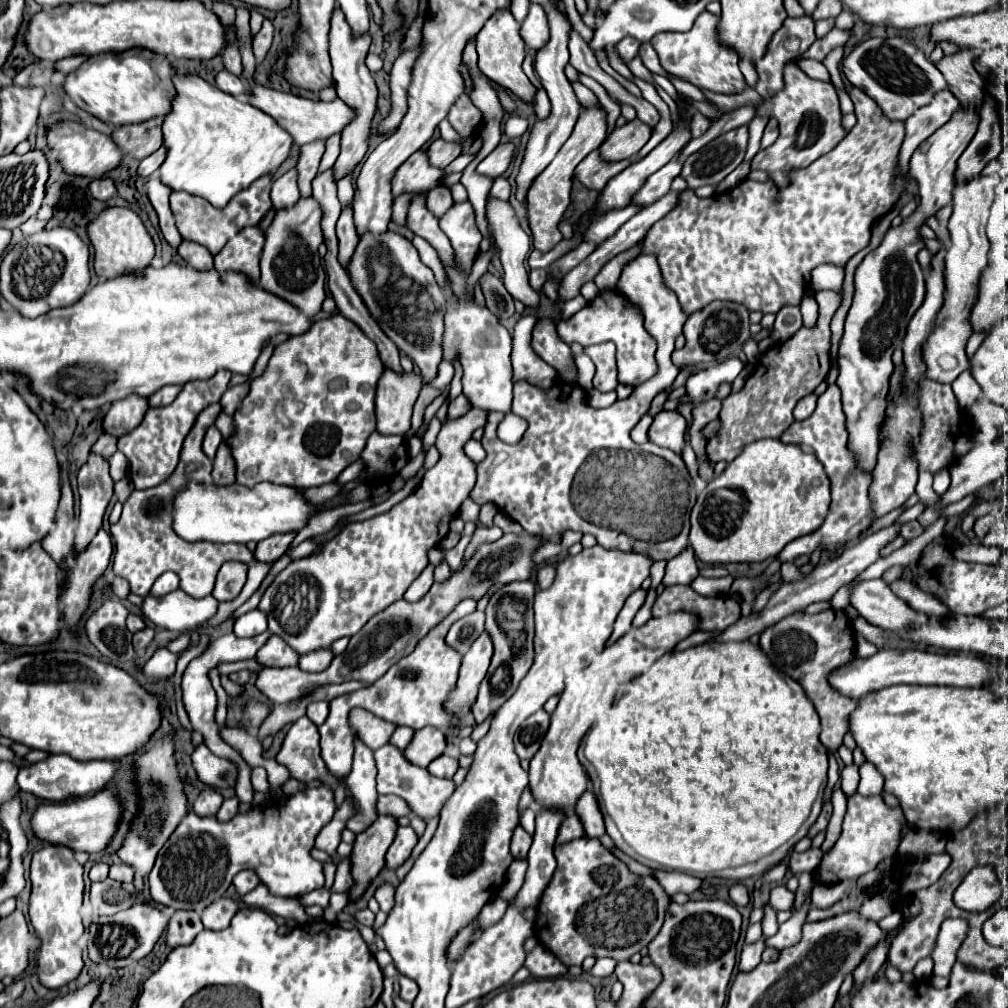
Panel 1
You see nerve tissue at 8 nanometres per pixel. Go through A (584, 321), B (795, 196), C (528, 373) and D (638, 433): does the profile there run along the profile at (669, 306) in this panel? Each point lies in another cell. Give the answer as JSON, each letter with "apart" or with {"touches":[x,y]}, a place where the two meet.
{"A":{"touches":[645,330]},"B":{"touches":[665,283]},"C":{"touches":[536,385]},"D":{"touches":[632,428]}}

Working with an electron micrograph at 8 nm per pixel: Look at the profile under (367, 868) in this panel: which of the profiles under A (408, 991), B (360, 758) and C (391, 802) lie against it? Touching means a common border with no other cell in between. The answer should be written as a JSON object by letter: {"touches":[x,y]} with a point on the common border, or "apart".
{"A":"apart","B":{"touches":[369,825]},"C":{"touches":[388,814]}}

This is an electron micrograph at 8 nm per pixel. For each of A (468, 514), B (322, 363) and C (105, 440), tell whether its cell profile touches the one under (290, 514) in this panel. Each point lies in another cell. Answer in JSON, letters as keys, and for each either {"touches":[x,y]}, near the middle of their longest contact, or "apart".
{"A":"apart","B":{"touches":[269,482]},"C":"apart"}

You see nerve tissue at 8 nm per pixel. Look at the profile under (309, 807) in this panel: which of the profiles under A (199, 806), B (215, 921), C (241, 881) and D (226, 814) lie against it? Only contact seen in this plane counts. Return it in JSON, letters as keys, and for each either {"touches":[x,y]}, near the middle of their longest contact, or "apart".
{"A":{"touches":[201,815]},"B":{"touches":[210,904]},"C":{"touches":[247,869]},"D":{"touches":[226,820]}}

